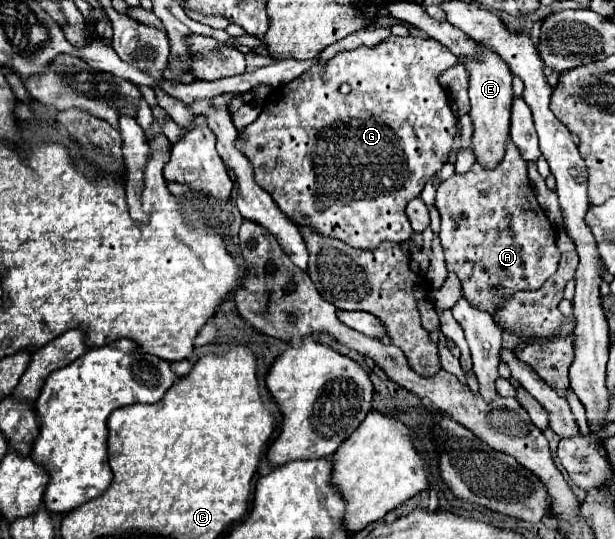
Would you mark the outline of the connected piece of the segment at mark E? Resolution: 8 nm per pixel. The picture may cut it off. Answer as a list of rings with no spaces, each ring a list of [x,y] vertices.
[[[476,42],[476,54],[470,58],[470,56],[458,56],[458,62],[466,66],[468,74],[470,74],[470,88],[468,88],[468,94],[470,94],[470,118],[472,118],[472,124],[474,124],[474,154],[476,154],[476,160],[482,162],[484,166],[494,166],[502,156],[504,156],[504,146],[506,146],[506,138],[508,138],[508,106],[512,104],[512,72],[508,68],[508,64],[490,48],[486,46],[484,42]]]

